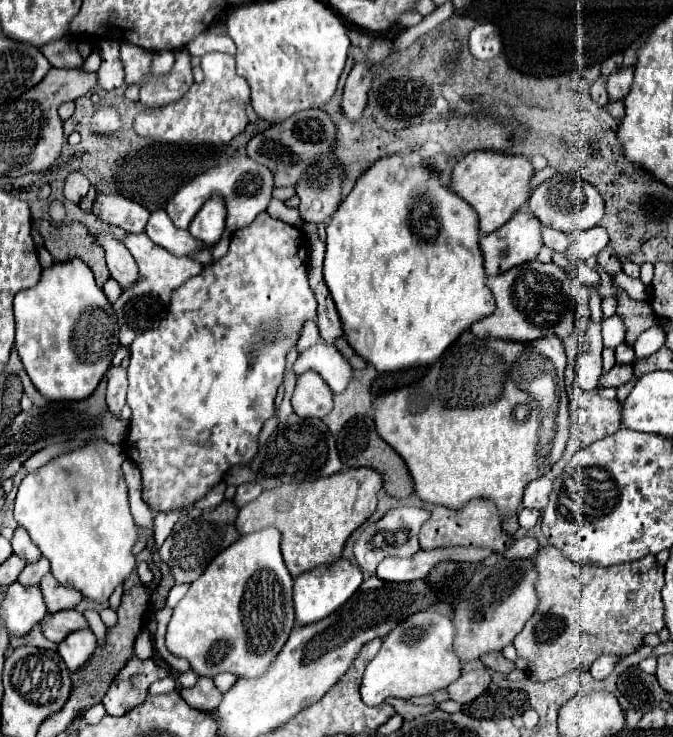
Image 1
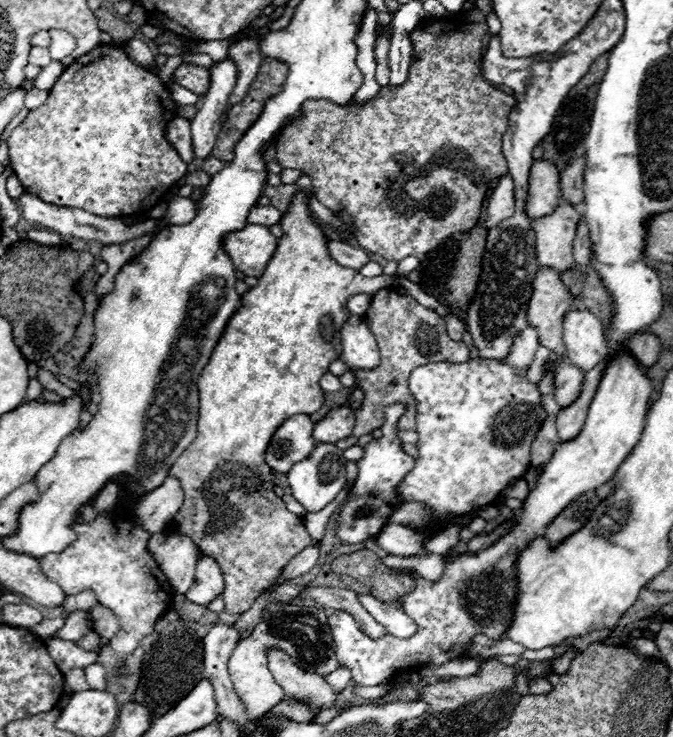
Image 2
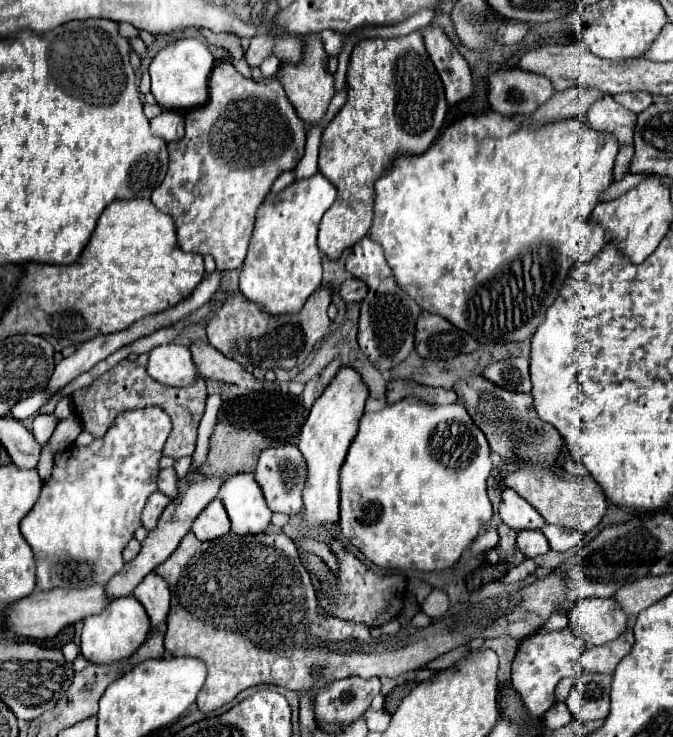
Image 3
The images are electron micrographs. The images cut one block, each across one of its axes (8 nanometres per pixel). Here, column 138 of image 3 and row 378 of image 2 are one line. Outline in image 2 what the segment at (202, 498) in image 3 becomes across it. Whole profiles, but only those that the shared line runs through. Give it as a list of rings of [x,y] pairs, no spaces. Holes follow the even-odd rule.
[[[548,358],[544,362],[542,372],[546,372],[546,370],[552,370],[552,374],[554,374],[554,398],[556,398],[556,402],[562,408],[572,404],[578,398],[578,392],[582,388],[584,372],[574,368],[568,362],[558,362],[556,364],[554,358]]]

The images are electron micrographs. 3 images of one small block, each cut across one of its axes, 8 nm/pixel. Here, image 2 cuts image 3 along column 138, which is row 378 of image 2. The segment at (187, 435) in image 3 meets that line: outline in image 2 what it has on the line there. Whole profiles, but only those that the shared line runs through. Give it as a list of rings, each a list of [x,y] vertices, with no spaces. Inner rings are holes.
[[[384,288],[372,296],[372,302],[370,302],[368,312],[364,314],[364,320],[368,322],[370,332],[376,338],[382,362],[376,370],[362,370],[356,374],[356,386],[364,390],[364,400],[362,400],[362,408],[354,410],[356,428],[352,434],[360,438],[364,434],[370,434],[374,428],[380,428],[384,424],[384,408],[394,402],[408,404],[408,412],[405,412],[399,420],[398,428],[415,430],[415,399],[408,388],[408,376],[412,368],[430,364],[430,362],[454,362],[454,364],[468,362],[470,360],[468,348],[464,342],[456,342],[448,338],[446,322],[440,314],[424,308],[412,298],[400,296],[392,288]]]

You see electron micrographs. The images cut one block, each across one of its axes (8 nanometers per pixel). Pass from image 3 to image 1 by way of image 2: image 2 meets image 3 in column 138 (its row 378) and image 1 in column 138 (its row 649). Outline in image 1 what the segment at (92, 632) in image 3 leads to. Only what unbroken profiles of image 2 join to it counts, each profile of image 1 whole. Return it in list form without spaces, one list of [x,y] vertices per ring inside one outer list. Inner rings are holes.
[[[262,212],[250,226],[240,228],[232,234],[230,250],[224,258],[214,262],[212,266],[206,266],[202,274],[196,278],[184,282],[176,294],[172,294],[170,312],[162,320],[162,324],[154,330],[148,330],[134,338],[130,344],[130,366],[128,366],[128,406],[132,408],[130,418],[130,430],[124,444],[126,456],[140,468],[142,472],[142,500],[154,510],[154,512],[182,512],[192,508],[198,500],[202,500],[208,490],[218,484],[224,474],[238,464],[248,464],[256,452],[258,452],[258,436],[262,430],[262,424],[274,414],[274,398],[276,390],[282,384],[284,378],[284,360],[290,350],[290,346],[298,340],[300,328],[306,320],[316,318],[316,298],[308,284],[308,268],[306,268],[306,242],[298,228],[270,218],[266,212]]]

